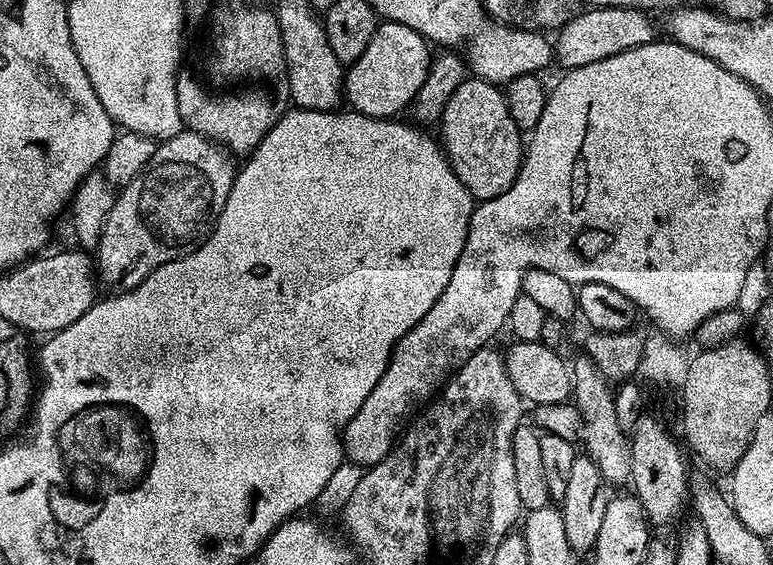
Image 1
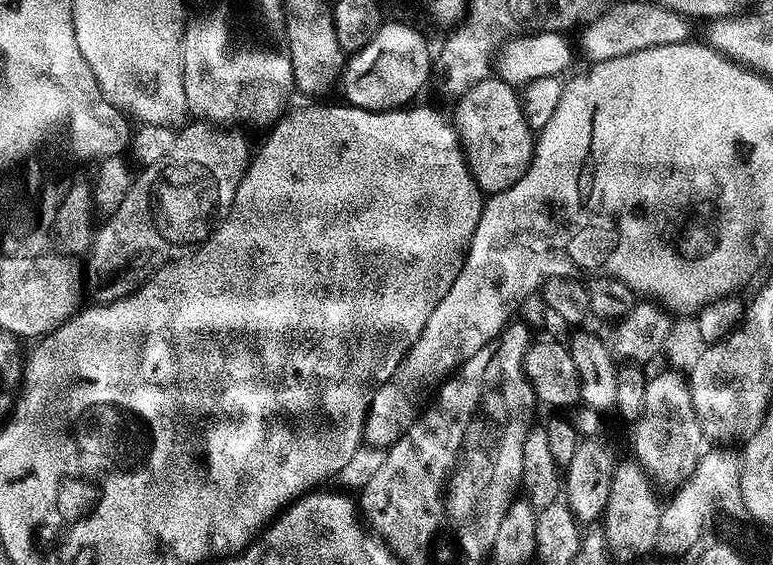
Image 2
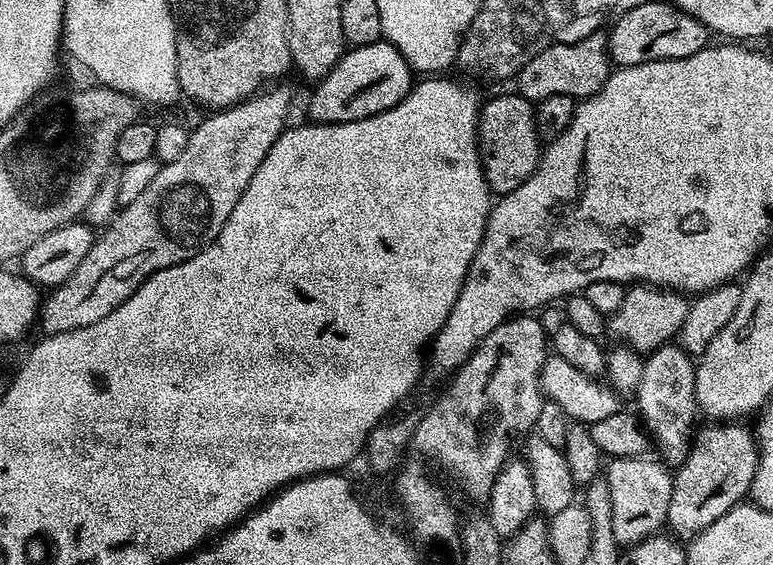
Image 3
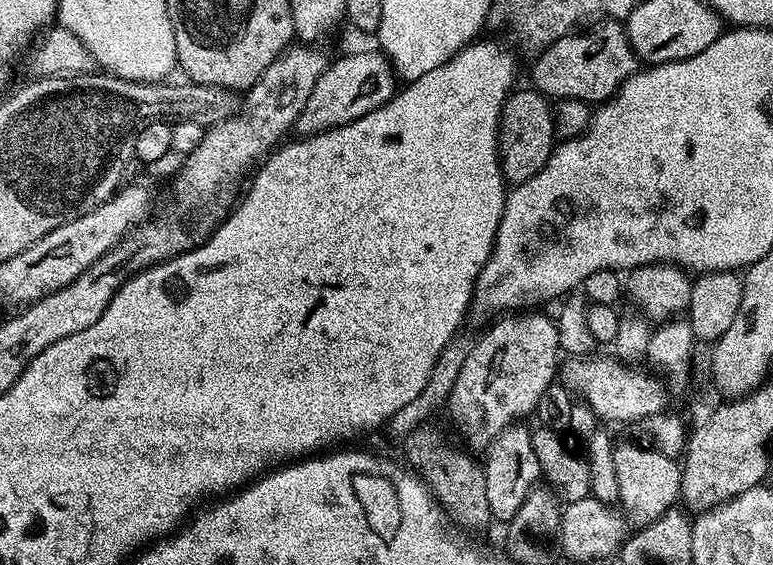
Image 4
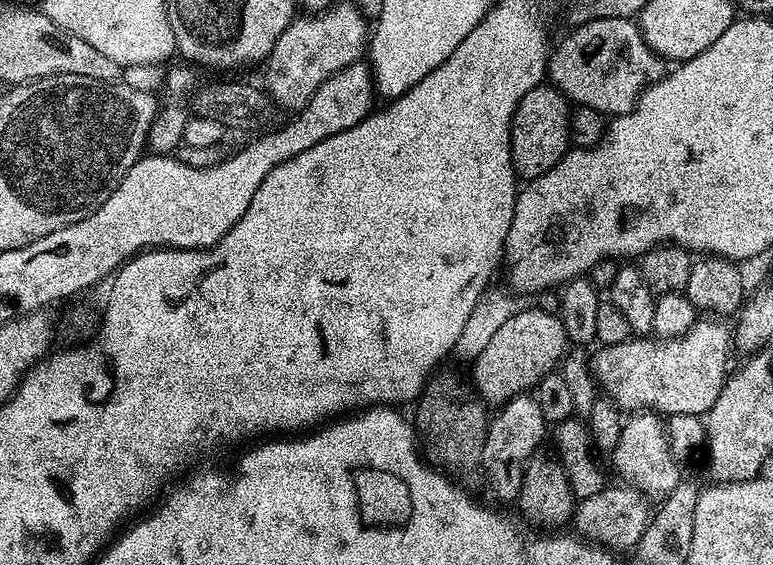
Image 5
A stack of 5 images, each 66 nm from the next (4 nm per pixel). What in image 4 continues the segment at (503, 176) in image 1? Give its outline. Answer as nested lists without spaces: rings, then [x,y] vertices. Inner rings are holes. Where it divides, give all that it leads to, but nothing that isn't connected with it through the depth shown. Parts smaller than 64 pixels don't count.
[[[531,86],[513,91],[504,101],[504,109],[500,115],[500,169],[505,181],[515,186],[534,178],[542,166],[550,158],[554,145],[557,143],[556,131],[552,114],[554,108],[549,97],[536,91]]]

